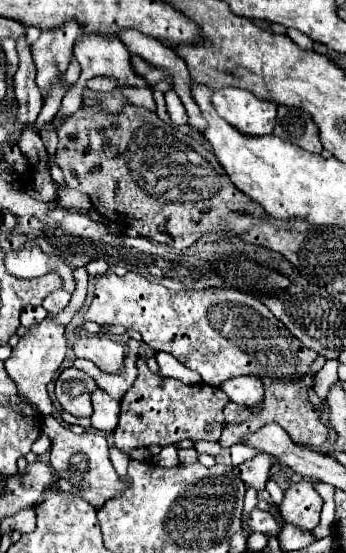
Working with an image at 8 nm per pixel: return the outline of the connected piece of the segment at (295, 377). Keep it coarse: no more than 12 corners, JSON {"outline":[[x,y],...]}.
{"outline":[[106,272],[84,318],[138,330],[208,386],[260,376],[270,422],[314,448],[304,348],[258,298]]}

